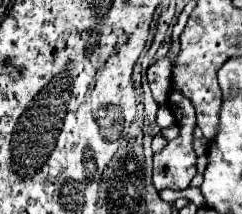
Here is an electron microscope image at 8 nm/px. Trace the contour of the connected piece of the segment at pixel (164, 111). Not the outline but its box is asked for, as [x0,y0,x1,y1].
[156,107,176,129]

